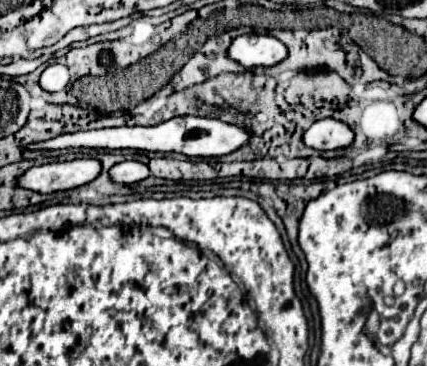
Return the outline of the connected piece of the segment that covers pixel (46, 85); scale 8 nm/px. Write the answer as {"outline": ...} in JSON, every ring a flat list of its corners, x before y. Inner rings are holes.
{"outline":[[50,64,42,74,40,74,40,88,46,92,56,92,66,86,66,78,62,80,62,74,66,74,66,68,56,70,58,64],[64,70,64,72,62,72],[60,76,60,78,58,78]]}

